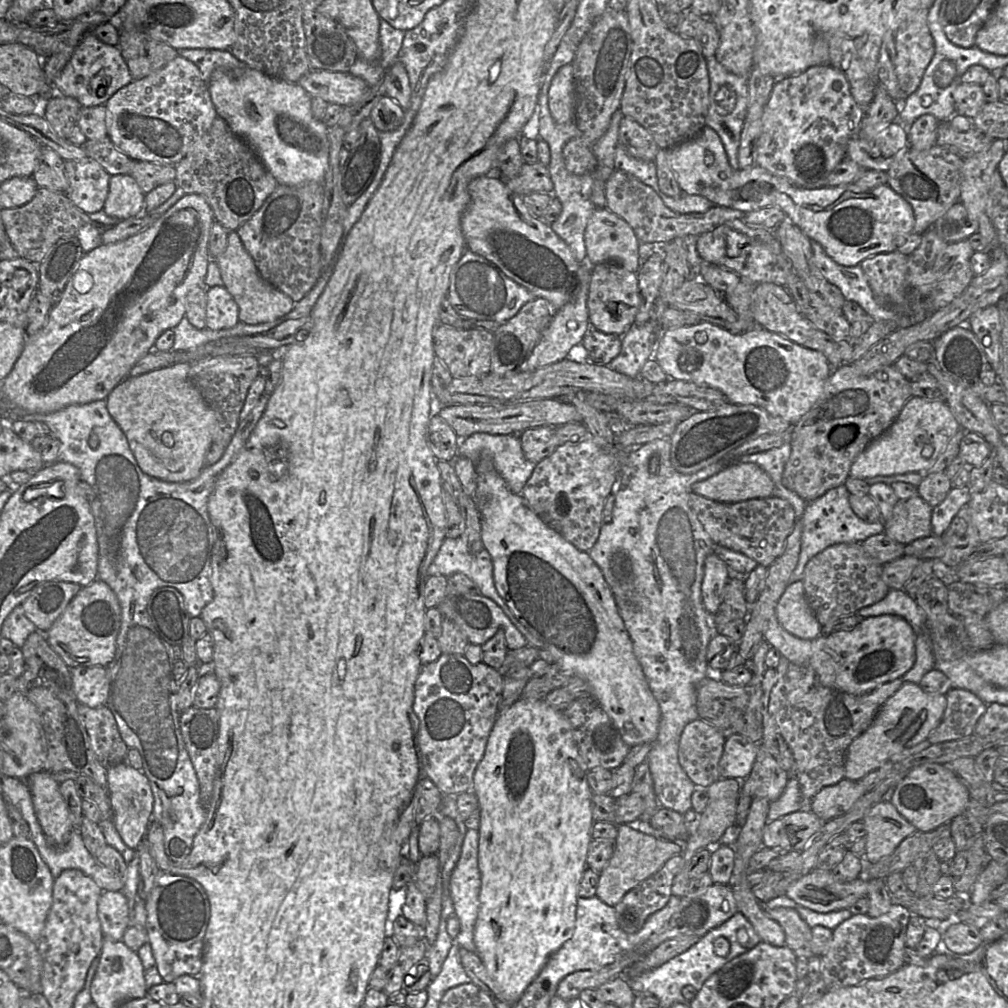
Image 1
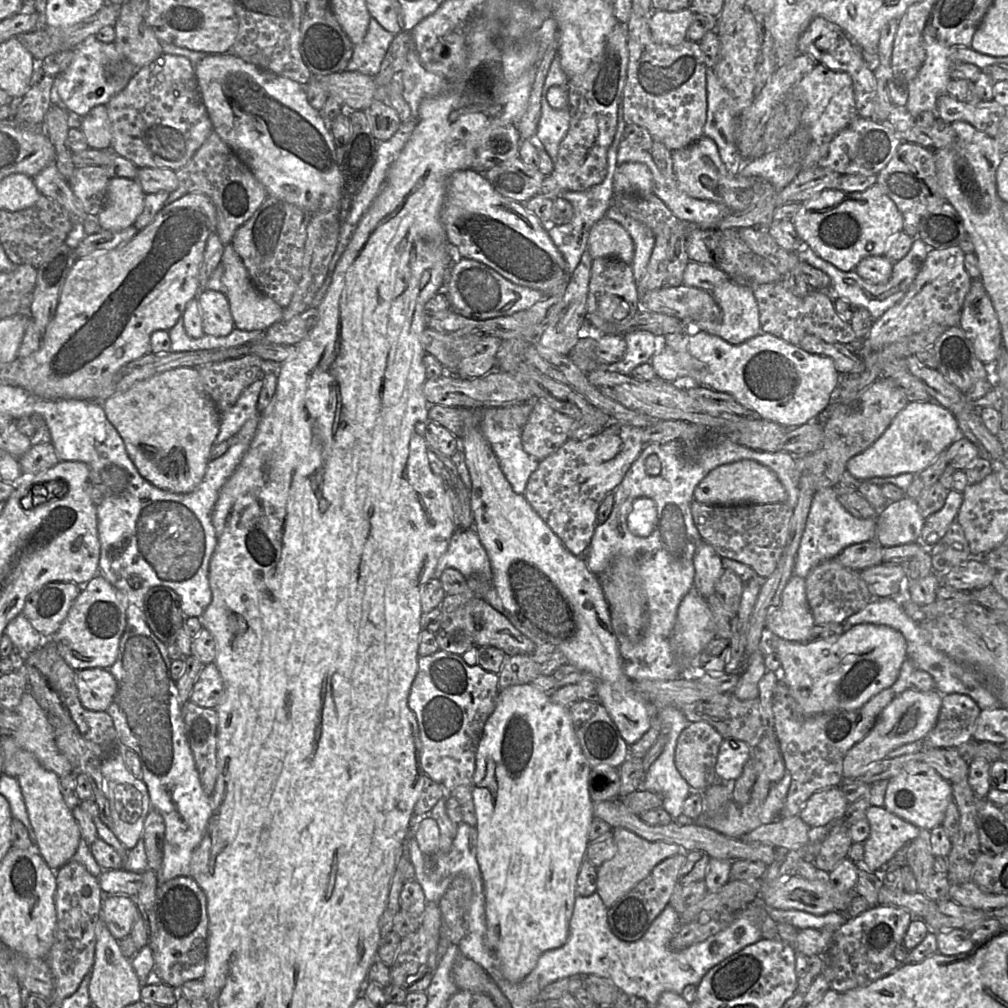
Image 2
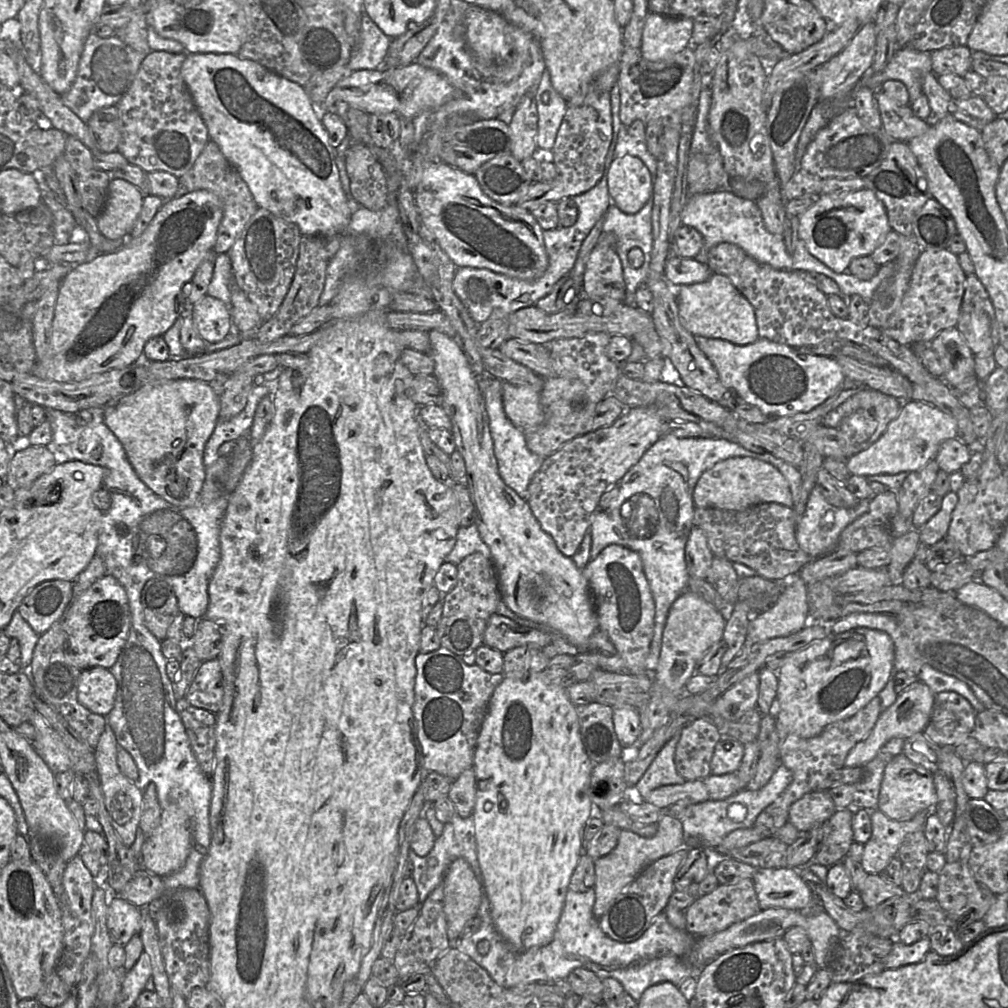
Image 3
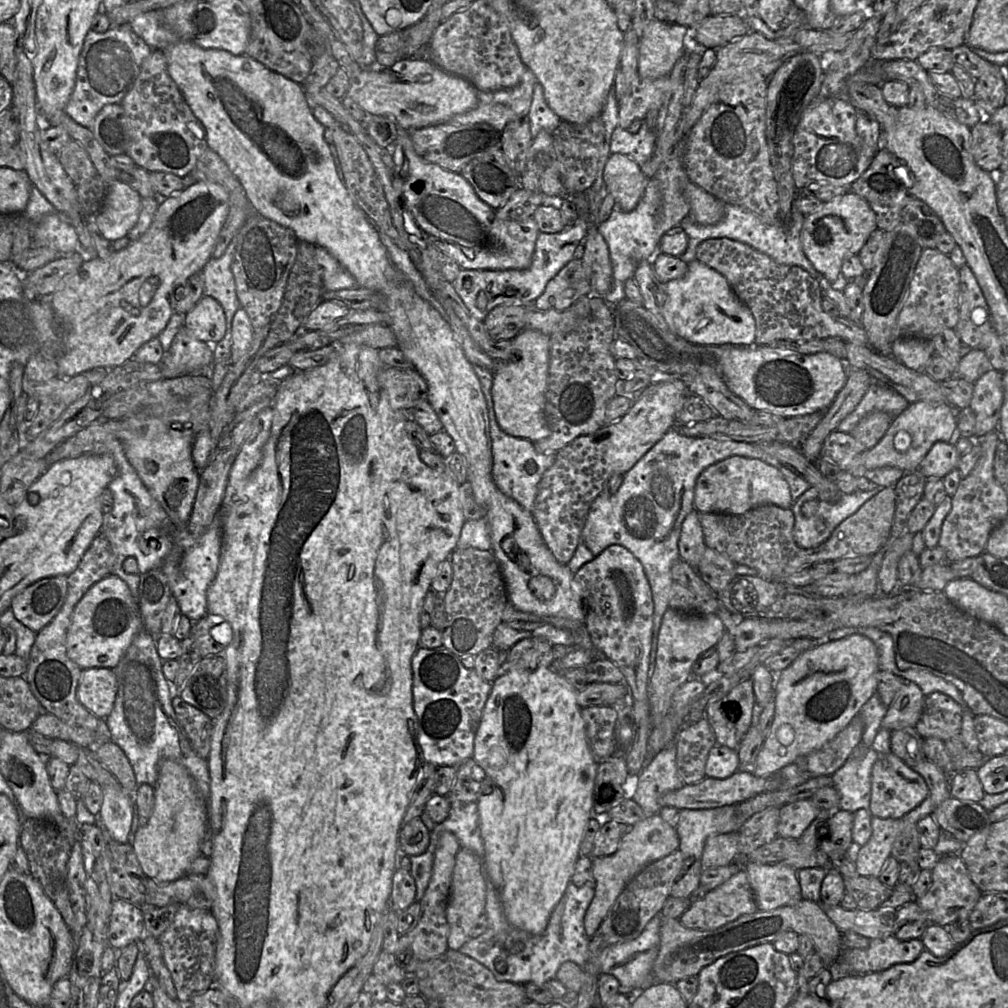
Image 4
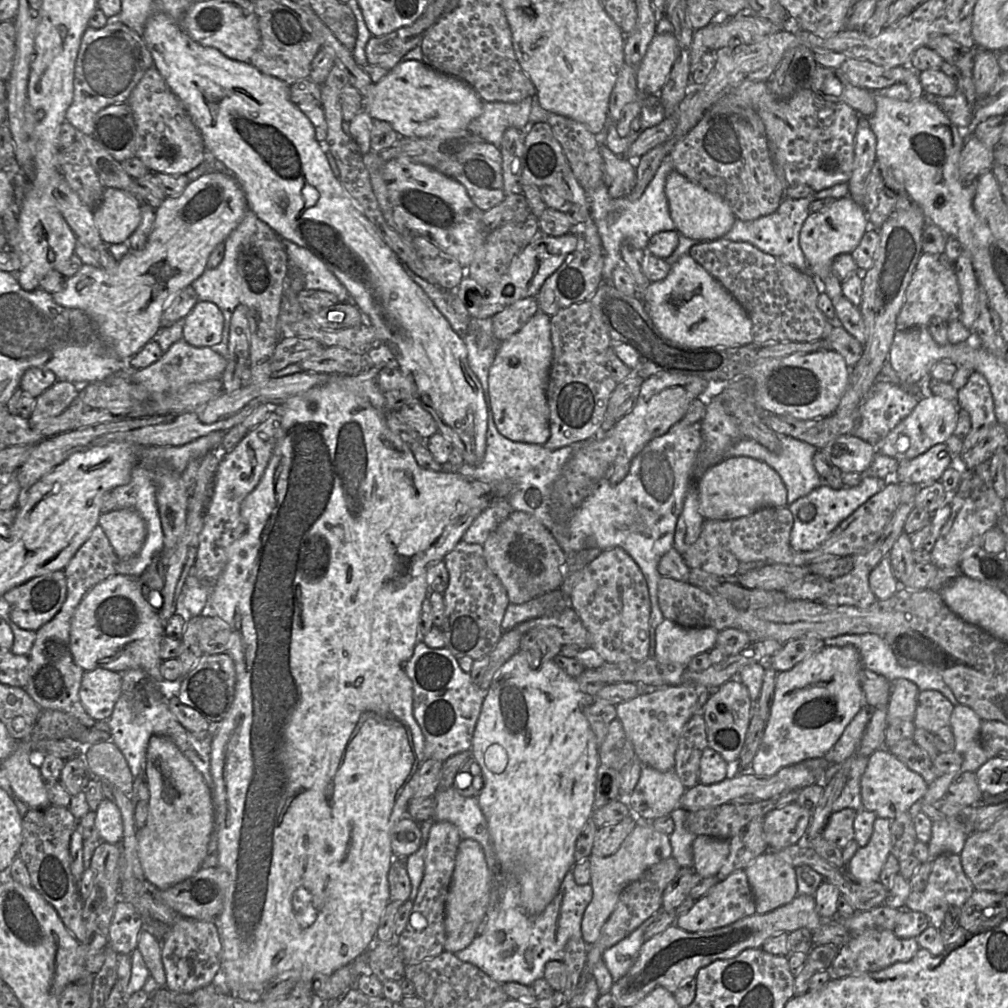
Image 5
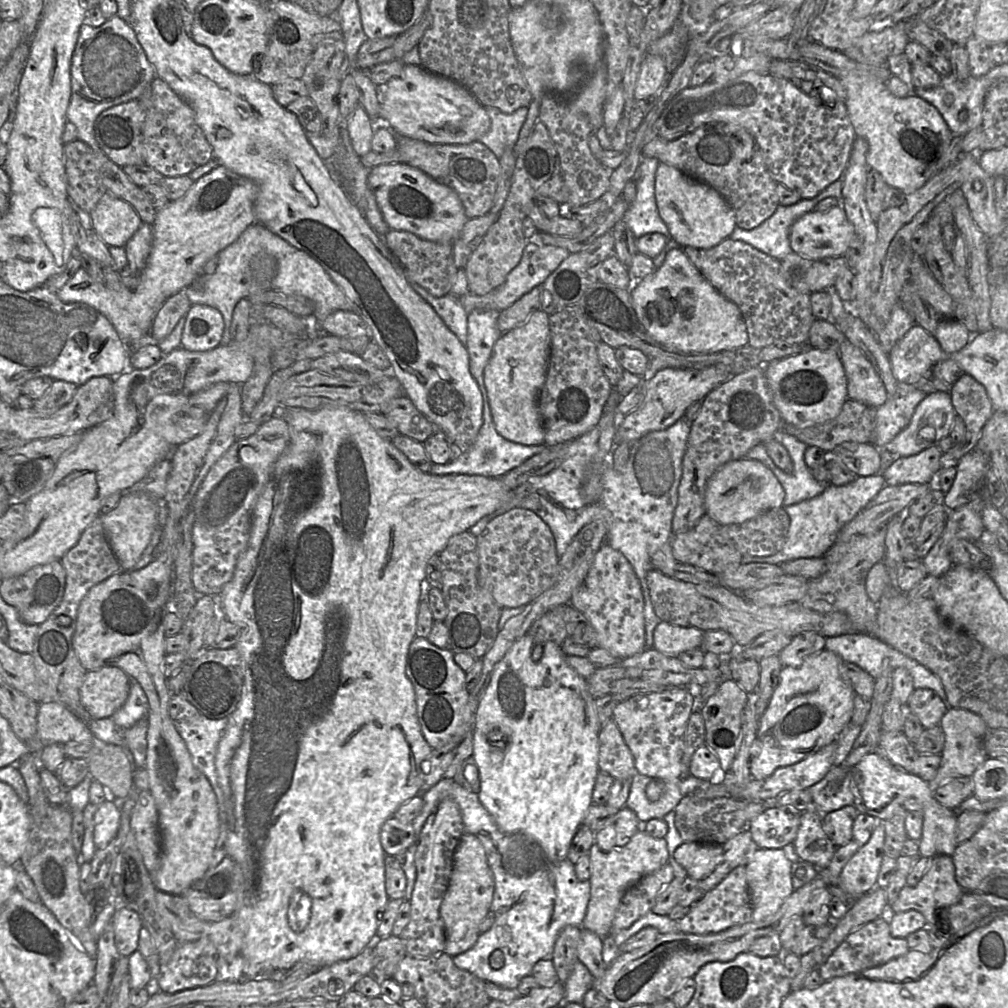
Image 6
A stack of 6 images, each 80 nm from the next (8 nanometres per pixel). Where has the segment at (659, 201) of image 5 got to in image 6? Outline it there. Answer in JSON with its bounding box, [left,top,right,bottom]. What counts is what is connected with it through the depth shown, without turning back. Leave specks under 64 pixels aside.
[623,155,670,238]

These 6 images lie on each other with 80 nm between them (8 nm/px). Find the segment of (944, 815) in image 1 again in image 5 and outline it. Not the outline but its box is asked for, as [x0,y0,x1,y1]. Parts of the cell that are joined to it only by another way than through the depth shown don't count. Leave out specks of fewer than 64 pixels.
[861,748,928,820]

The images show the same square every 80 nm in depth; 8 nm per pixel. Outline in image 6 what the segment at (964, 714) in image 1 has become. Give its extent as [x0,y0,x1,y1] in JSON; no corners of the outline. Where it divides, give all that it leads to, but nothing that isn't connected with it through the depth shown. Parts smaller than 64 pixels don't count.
[907,689,948,729]

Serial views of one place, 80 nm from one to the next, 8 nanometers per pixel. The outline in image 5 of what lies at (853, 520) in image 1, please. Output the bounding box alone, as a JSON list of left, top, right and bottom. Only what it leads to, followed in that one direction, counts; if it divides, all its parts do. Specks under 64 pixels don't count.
[788,474,888,551]

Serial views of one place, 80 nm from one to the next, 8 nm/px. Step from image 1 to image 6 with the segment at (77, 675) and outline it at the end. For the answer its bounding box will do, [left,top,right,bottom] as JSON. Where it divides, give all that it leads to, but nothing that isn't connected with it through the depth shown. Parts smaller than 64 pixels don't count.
[80,667,131,719]

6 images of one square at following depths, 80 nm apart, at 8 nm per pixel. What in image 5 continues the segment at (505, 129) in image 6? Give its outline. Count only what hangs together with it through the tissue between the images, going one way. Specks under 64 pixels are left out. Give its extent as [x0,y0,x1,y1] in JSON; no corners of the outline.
[467,97,532,148]

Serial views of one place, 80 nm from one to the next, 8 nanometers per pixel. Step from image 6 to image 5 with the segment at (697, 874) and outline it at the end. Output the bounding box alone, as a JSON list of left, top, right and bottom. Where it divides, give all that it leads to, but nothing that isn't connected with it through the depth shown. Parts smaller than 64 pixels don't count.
[692,835,729,877]

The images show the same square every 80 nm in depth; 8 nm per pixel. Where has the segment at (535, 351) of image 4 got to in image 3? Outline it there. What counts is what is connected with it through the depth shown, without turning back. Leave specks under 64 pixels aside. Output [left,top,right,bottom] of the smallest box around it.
[502,381,544,431]

